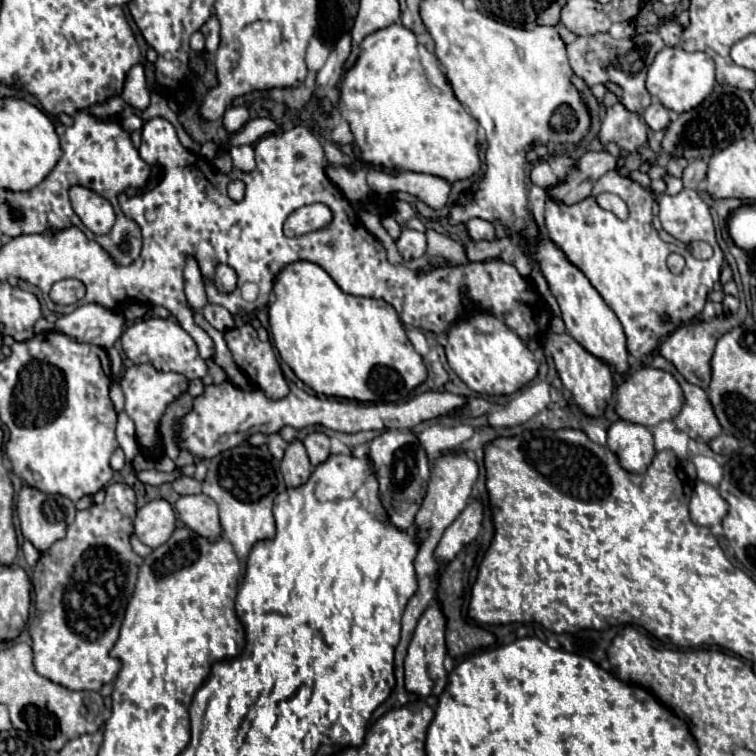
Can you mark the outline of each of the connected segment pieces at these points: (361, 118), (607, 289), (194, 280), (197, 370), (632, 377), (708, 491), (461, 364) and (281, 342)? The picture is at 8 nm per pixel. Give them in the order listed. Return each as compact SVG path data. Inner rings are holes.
M394 22L388 28L376 30L362 40L362 52L354 68L344 74L340 86L338 112L348 120L356 146L362 150L364 162L382 168L398 168L410 172L424 172L444 178L448 184L466 180L480 170L478 152L478 122L466 112L460 100L454 96L452 86L442 72L438 58L418 42L416 34L406 26Z
M616 170L606 172L596 184L594 184L594 194L586 200L582 200L576 206L546 206L546 228L548 228L548 238L564 252L564 256L582 270L582 274L590 280L590 284L598 290L602 300L614 310L618 320L624 326L630 354L634 358L648 356L656 350L658 340L662 336L672 334L680 324L686 324L694 320L708 298L708 292L712 290L712 272L720 272L720 266L724 262L724 254L716 242L714 236L714 224L708 206L704 200L698 196L696 190L684 188L676 196L668 195L668 204L674 206L676 212L686 212L686 220L678 218L674 222L674 232L672 236L680 238L702 238L702 240L712 240L714 256L708 260L696 260L686 248L678 248L674 244L664 244L652 225L653 202L659 206L658 217L662 223L662 210L660 204L664 204L666 194L658 195L653 199L653 195L646 192L640 184L630 180L628 176L622 176ZM608 176L620 176L624 184L628 186L618 186L608 184ZM600 192L614 192L622 196L630 208L630 216L626 220L618 220L612 212L604 212L596 202L594 196ZM670 252L678 252L686 258L686 268L680 276L674 276L666 268L666 258ZM668 314L670 322L662 324L660 316Z
M188 258L186 268L184 268L184 292L186 292L188 304L194 310L202 310L206 306L208 300L206 300L206 292L202 284L202 274L194 258Z
M148 318L148 320L136 320L126 328L122 334L122 348L126 356L134 364L150 362L160 372L178 372L184 374L188 380L204 378L208 374L206 362L200 358L196 344L192 342L190 334L180 328L180 324L174 318Z
M644 366L624 378L624 382L618 386L616 402L618 402L616 412L622 420L650 428L650 426L656 426L664 420L672 420L678 416L680 408L684 406L684 392L682 392L678 380L670 372Z
M696 482L694 494L690 500L690 516L698 526L716 526L728 514L726 500L718 494L718 490L706 482Z
M478 310L472 312L468 320L460 320L450 328L446 356L450 368L460 376L460 380L478 394L514 394L538 374L534 352L520 340L520 336L510 330L498 316L482 314Z
M294 262L286 266L274 282L274 302L270 304L270 328L282 360L316 394L358 402L402 402L428 376L422 356L410 344L398 312L384 300L346 294L314 262Z

